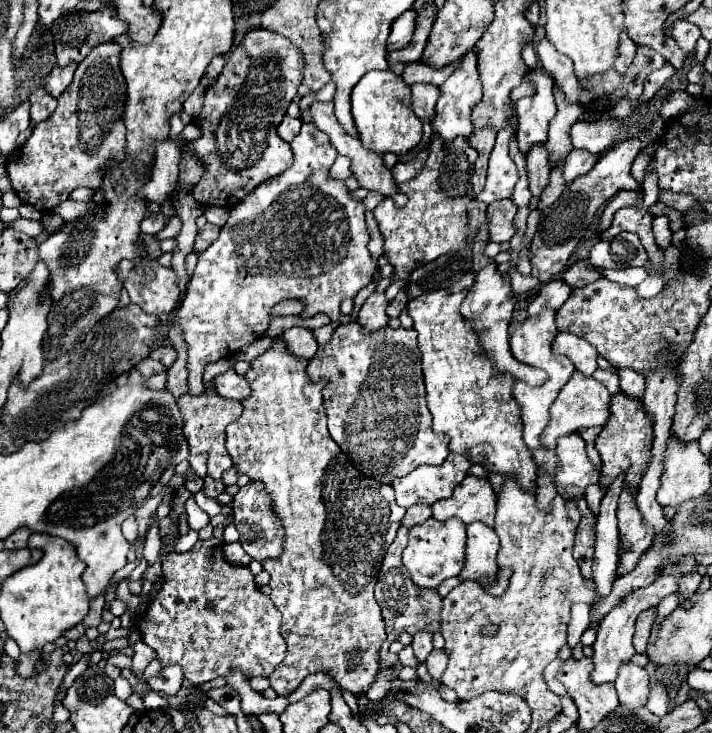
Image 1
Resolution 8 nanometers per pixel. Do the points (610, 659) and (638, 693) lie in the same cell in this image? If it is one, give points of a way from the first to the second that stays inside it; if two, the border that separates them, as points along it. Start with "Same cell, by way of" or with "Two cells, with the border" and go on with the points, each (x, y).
Two cells, with the border (614, 684), (615, 680), (617, 680), (621, 664), (631, 661)

